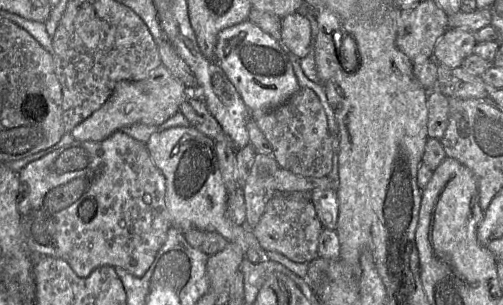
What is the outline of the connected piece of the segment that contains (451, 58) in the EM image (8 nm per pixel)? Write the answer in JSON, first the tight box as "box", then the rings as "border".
{"box":[433,28,475,68],"border":[[[449,28],[435,45],[433,59],[450,68],[461,67],[465,58],[474,52],[475,32]]]}

